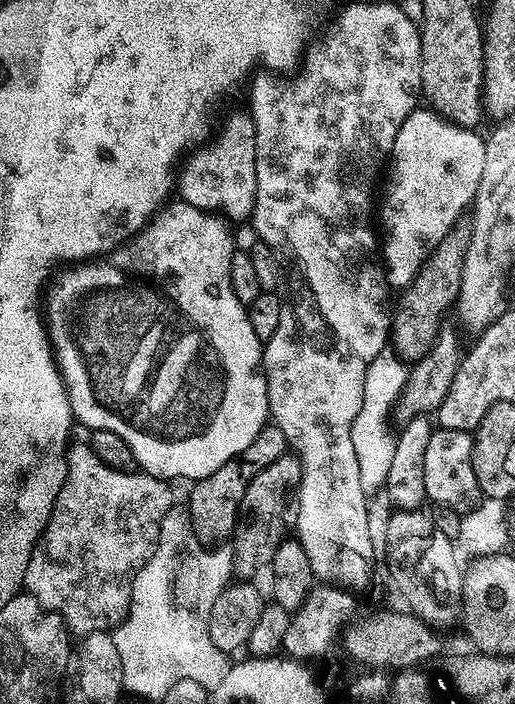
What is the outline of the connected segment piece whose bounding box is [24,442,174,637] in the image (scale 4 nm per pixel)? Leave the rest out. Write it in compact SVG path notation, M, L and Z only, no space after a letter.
M73 443L68 450L66 482L54 502L54 510L50 514L50 522L46 526L46 530L40 536L40 541L32 548L30 566L26 566L24 588L27 595L38 598L38 602L47 612L59 614L66 622L69 633L75 634L77 637L89 636L91 632L108 632L109 630L116 629L128 617L128 607L132 601L132 579L138 574L138 570L142 570L142 566L146 566L146 562L150 562L150 558L158 546L162 518L166 518L166 514L174 507L172 488L173 485L169 481L159 480L157 476L147 476L146 473L139 470L135 472L119 472L114 470L110 466L103 464L98 458L98 454L94 454L91 443Z

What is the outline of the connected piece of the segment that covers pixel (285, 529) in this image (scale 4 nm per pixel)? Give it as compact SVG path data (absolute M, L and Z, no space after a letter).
M287 451L282 454L282 458L270 462L270 466L266 466L266 470L262 470L262 474L258 474L250 486L246 486L230 541L237 577L252 578L260 564L271 565L275 552L289 535L290 526L296 523L302 472L300 457Z

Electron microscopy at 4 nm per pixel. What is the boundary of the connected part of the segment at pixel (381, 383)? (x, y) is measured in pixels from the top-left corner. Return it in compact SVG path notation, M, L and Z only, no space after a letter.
M391 347L383 348L370 362L366 370L366 382L362 394L362 410L358 410L358 418L354 418L352 437L354 438L354 454L358 454L358 474L362 480L365 493L372 494L386 485L386 474L390 474L390 462L394 458L396 432L392 428L394 409L400 403L404 387L407 386L409 365L401 355Z

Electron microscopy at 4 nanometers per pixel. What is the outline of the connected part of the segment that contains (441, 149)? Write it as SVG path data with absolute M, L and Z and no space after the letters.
M420 106L416 111L410 113L406 122L398 130L398 138L394 138L394 146L390 157L390 168L392 164L392 173L388 176L388 185L384 188L384 201L379 201L378 216L380 212L380 224L384 227L384 236L382 232L382 264L386 269L386 280L393 289L404 290L408 285L416 280L419 272L424 270L424 264L430 259L436 247L452 233L456 223L469 211L470 205L475 201L478 182L482 182L482 166L486 166L486 146L484 145L485 137L479 136L479 131L464 128L461 124L453 124L446 116L441 116L438 112L433 112L431 107Z

